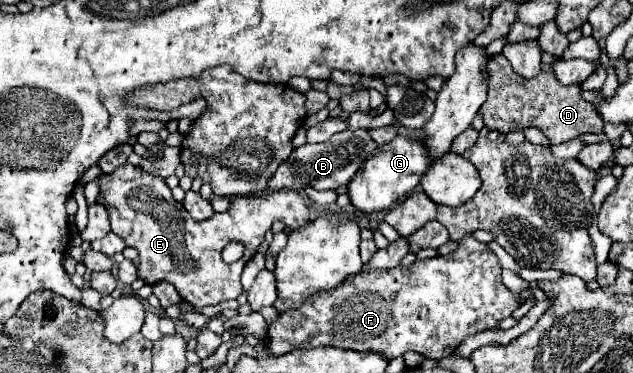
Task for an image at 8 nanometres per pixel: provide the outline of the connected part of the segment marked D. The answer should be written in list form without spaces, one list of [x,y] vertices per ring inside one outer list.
[[[495,54],[489,60],[489,96],[481,106],[481,116],[489,130],[507,134],[513,124],[521,128],[537,126],[549,138],[551,144],[563,144],[583,134],[603,132],[603,120],[597,114],[595,104],[585,102],[581,96],[581,84],[557,84],[553,72],[541,72],[537,78],[525,80],[517,76],[503,54]]]

